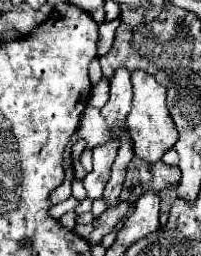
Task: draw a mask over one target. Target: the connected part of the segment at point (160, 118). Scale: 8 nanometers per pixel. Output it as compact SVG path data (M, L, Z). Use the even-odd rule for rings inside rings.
M136 70L132 74L132 84L134 84L134 100L132 100L132 112L126 118L126 130L132 140L132 150L134 156L142 158L148 164L158 162L170 148L174 148L178 140L178 132L174 128L174 122L168 114L166 106L166 88L154 80L154 76Z

